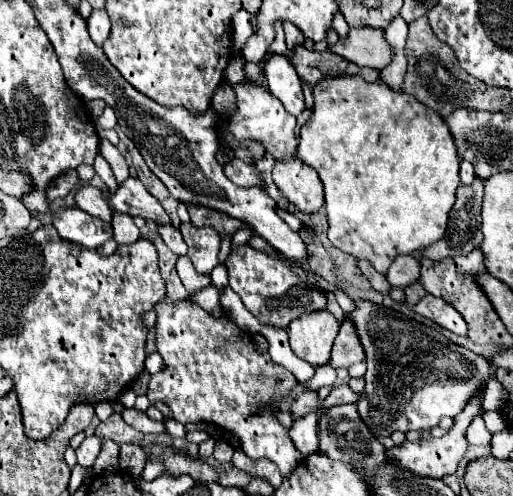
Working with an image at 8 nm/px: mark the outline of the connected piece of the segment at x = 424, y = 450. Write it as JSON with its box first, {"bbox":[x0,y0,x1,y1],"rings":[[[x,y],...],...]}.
{"bbox":[388,381,486,479],"rings":[[[486,381],[482,383],[480,391],[476,391],[476,395],[472,395],[472,399],[464,405],[464,411],[460,411],[458,419],[454,417],[454,427],[440,439],[436,437],[430,437],[426,441],[404,441],[400,447],[392,447],[388,449],[388,455],[400,463],[400,467],[412,471],[412,473],[418,473],[418,475],[428,475],[428,477],[434,477],[434,479],[442,479],[444,475],[450,475],[456,471],[458,463],[462,461],[464,457],[464,451],[468,447],[466,443],[466,429],[468,425],[472,423],[474,417],[478,417],[482,413],[482,395],[484,395],[484,389],[486,389]]]}

